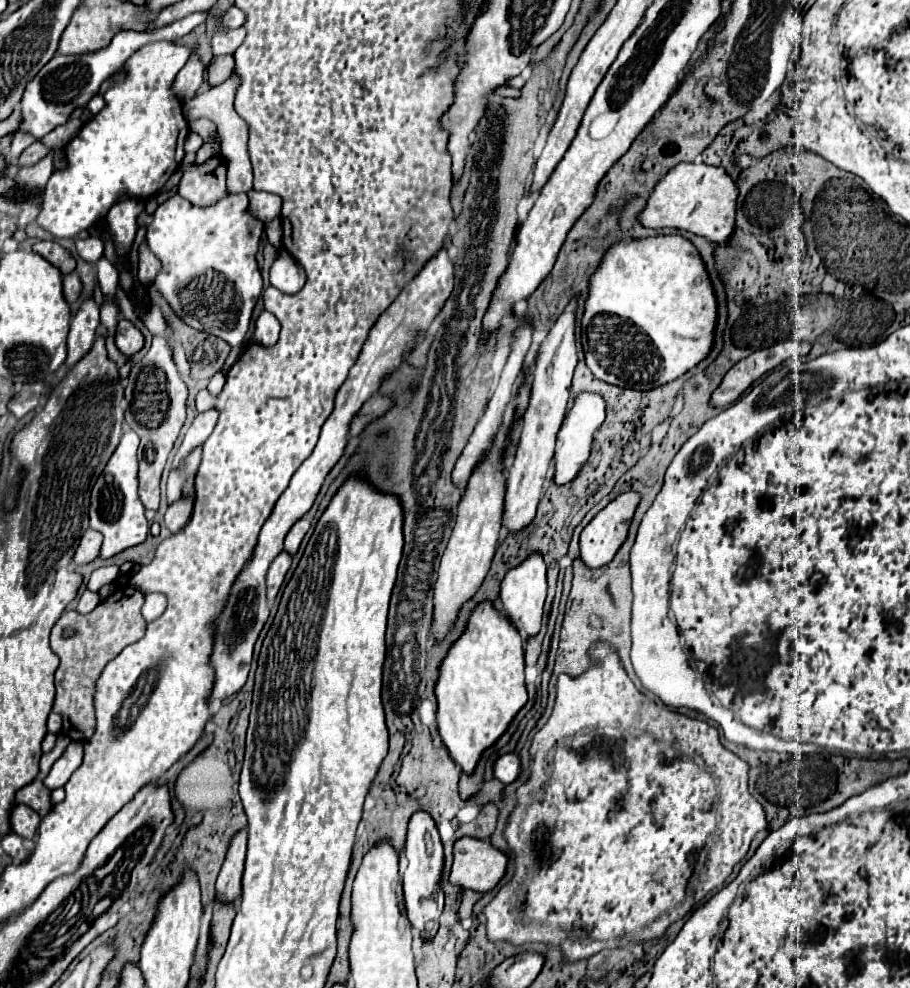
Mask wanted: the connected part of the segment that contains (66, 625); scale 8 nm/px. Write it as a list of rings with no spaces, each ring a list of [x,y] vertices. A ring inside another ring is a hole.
[[[133,586],[115,590],[109,598],[97,604],[89,614],[79,614],[77,610],[65,610],[59,622],[51,630],[51,648],[59,656],[61,664],[55,672],[55,702],[53,712],[63,718],[63,734],[71,740],[87,742],[95,732],[95,722],[91,722],[91,686],[95,676],[103,670],[107,660],[115,658],[125,646],[141,640],[145,636],[145,620],[141,616],[141,606],[145,594]],[[65,630],[73,630],[73,636],[65,636]]]

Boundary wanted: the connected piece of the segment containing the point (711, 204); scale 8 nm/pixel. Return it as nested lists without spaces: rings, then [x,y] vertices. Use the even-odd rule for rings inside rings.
[[[701,160],[695,162],[679,162],[673,166],[665,176],[659,178],[659,182],[653,186],[653,190],[647,196],[647,206],[639,212],[639,222],[647,228],[679,228],[693,232],[697,236],[703,236],[711,242],[725,242],[729,234],[733,232],[735,226],[735,198],[737,198],[737,188],[733,180],[727,176],[723,168],[709,166]]]

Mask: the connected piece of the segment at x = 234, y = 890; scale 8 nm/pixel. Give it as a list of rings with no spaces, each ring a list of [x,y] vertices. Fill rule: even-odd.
[[[247,828],[235,832],[235,836],[231,838],[225,864],[217,878],[217,894],[221,900],[237,900],[237,896],[241,894],[245,852],[247,852]]]

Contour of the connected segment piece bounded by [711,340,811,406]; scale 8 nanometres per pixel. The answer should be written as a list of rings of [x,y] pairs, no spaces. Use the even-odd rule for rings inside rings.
[[[785,340],[777,342],[775,346],[761,348],[747,358],[739,360],[721,380],[717,390],[711,394],[711,406],[729,406],[735,402],[755,380],[763,374],[785,362],[787,358],[801,358],[807,356],[811,350],[809,342],[803,340]]]

